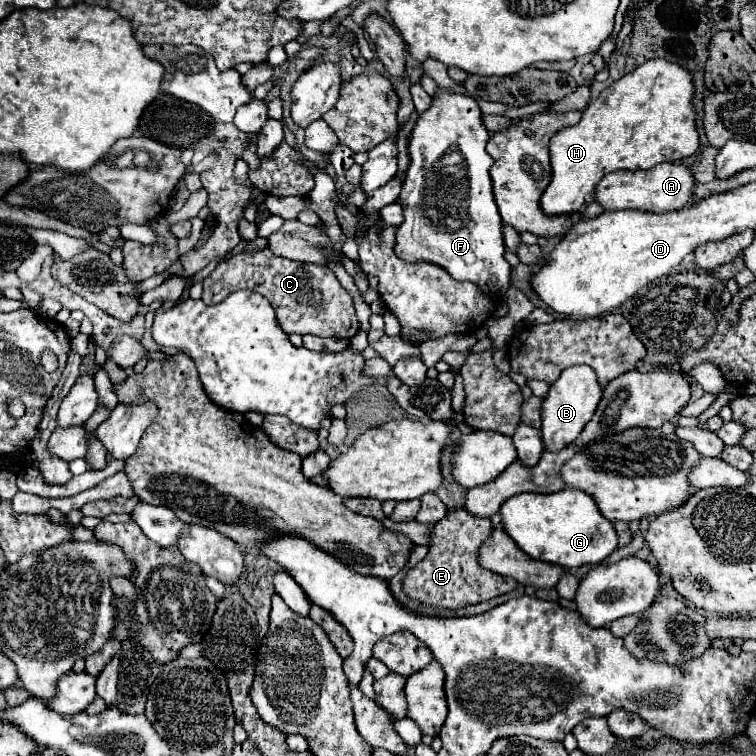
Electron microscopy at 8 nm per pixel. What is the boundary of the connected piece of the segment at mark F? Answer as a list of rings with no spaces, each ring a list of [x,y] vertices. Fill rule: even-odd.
[[[437,87],[433,95],[431,107],[419,115],[411,141],[409,141],[409,169],[403,181],[403,189],[399,195],[399,203],[403,205],[405,221],[397,229],[397,255],[405,261],[431,261],[449,271],[449,275],[457,281],[471,281],[479,285],[485,293],[501,299],[509,289],[509,271],[503,241],[503,223],[497,211],[497,203],[493,203],[493,185],[489,183],[489,167],[493,167],[493,159],[485,151],[489,141],[489,131],[483,125],[483,115],[477,101],[469,95],[453,93],[449,89]]]

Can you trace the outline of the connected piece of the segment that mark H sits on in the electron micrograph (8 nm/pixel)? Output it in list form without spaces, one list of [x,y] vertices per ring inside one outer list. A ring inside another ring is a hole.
[[[651,59],[639,65],[635,71],[623,75],[613,81],[597,101],[589,103],[583,111],[581,121],[575,127],[565,127],[557,135],[553,135],[549,151],[551,151],[551,183],[541,197],[541,209],[547,215],[561,213],[577,213],[591,199],[597,183],[603,175],[617,169],[651,169],[663,161],[681,161],[693,155],[699,147],[699,133],[695,125],[695,85],[693,75],[685,71],[685,67],[677,63],[669,63],[665,59]]]

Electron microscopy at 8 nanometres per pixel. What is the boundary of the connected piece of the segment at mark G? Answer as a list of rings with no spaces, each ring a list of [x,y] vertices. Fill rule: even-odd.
[[[577,489],[557,493],[521,493],[501,505],[501,525],[529,557],[561,565],[565,569],[593,565],[617,549],[617,533],[609,519],[597,511],[591,495]]]

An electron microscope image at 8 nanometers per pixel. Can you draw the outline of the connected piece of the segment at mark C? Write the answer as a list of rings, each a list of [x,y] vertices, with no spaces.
[[[269,249],[239,253],[227,261],[221,261],[215,267],[215,271],[203,281],[201,301],[205,305],[217,305],[237,289],[251,289],[267,297],[277,313],[281,329],[287,335],[313,333],[319,337],[339,337],[339,339],[353,337],[353,325],[357,325],[353,299],[341,287],[341,283],[337,281],[335,273],[329,267],[283,259],[273,255]]]

